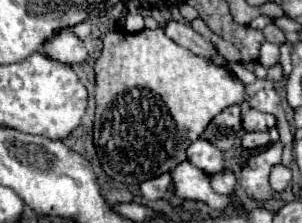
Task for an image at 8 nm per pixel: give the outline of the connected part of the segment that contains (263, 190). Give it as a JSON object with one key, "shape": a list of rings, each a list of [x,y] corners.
{"shape":[[[274,141],[272,145],[268,145],[266,151],[254,155],[250,159],[250,165],[242,169],[242,187],[246,189],[246,193],[254,199],[270,199],[274,195],[274,191],[270,189],[268,183],[268,175],[270,169],[280,163],[282,159],[282,143]]]}

